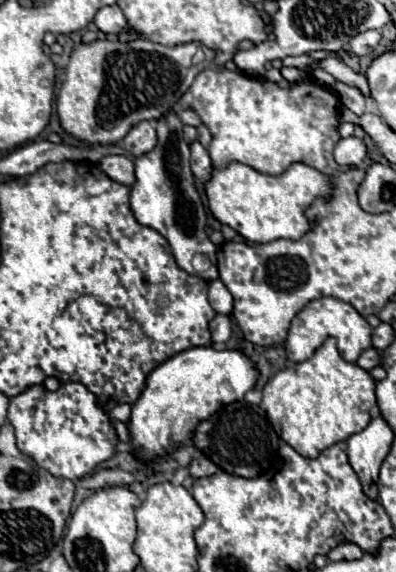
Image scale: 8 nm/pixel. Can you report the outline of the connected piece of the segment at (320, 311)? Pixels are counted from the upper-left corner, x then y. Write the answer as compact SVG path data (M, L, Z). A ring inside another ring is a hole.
M318 298L306 304L306 308L302 308L302 312L298 312L298 316L292 320L284 348L290 362L304 362L314 354L318 346L324 344L326 338L336 338L340 356L348 362L356 362L358 356L372 346L370 334L372 334L370 324L366 322L364 316L358 314L358 310L352 304L346 304L338 298Z

